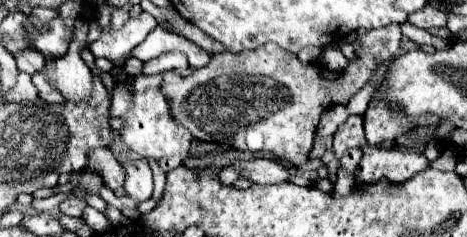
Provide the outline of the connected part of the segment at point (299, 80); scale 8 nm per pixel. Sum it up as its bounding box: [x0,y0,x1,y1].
[161,23,401,167]

